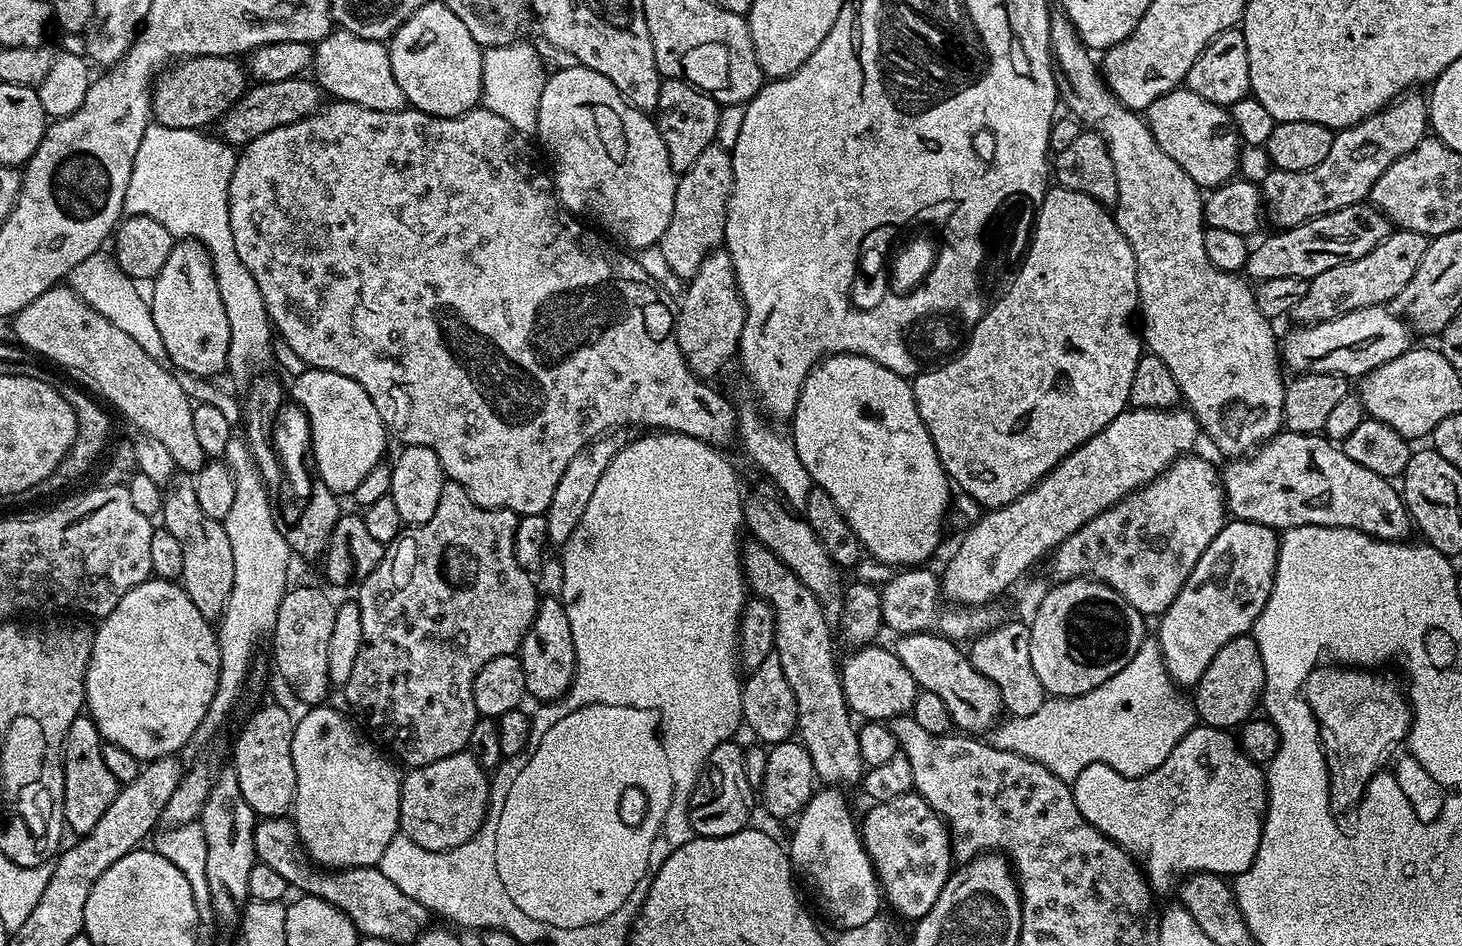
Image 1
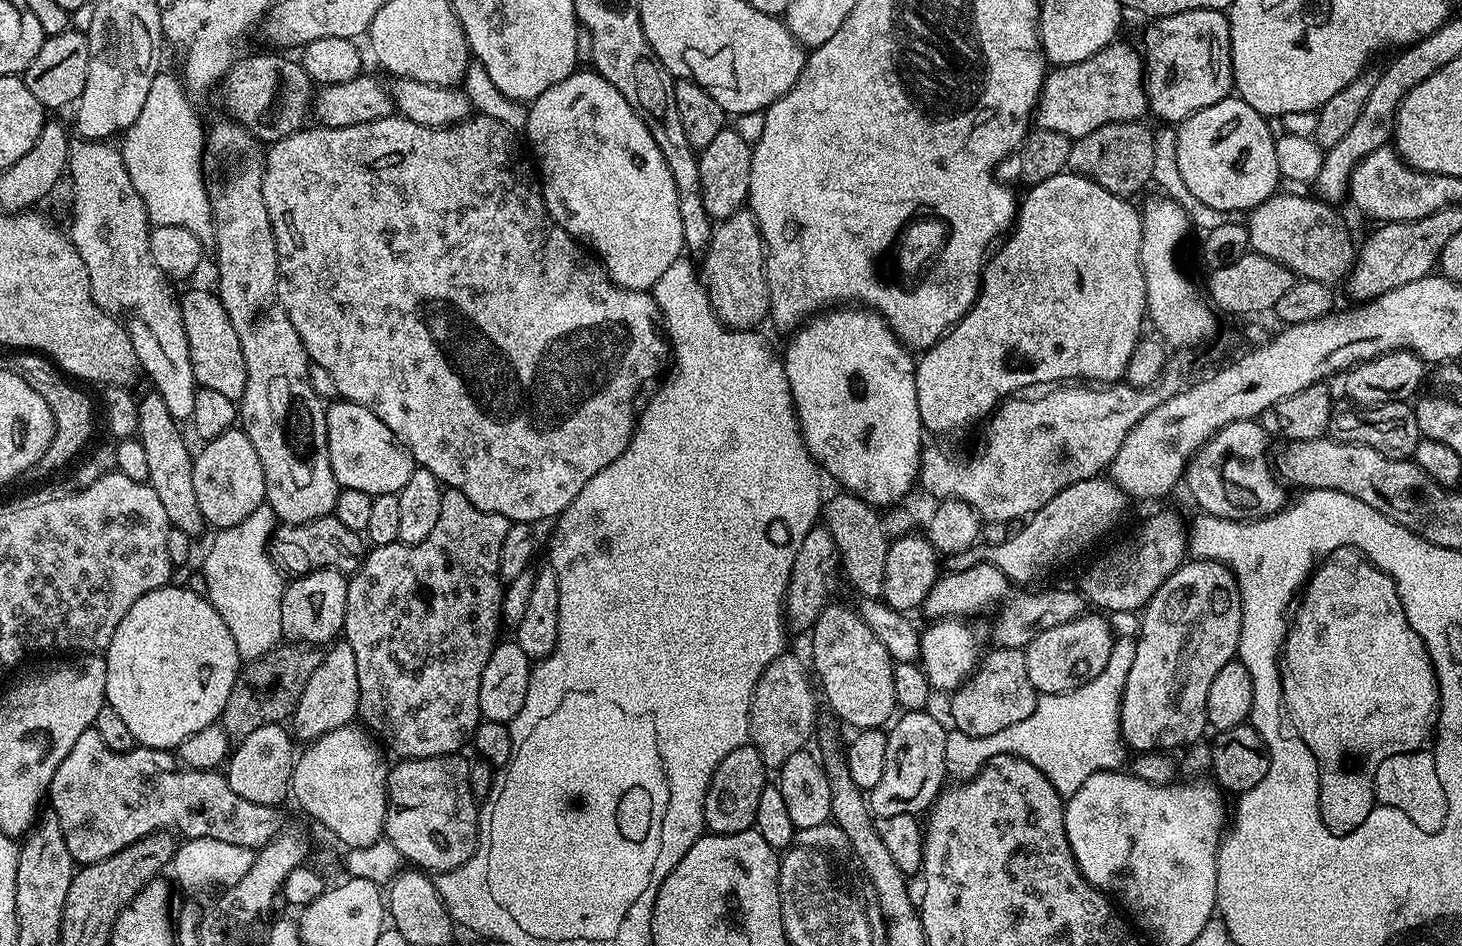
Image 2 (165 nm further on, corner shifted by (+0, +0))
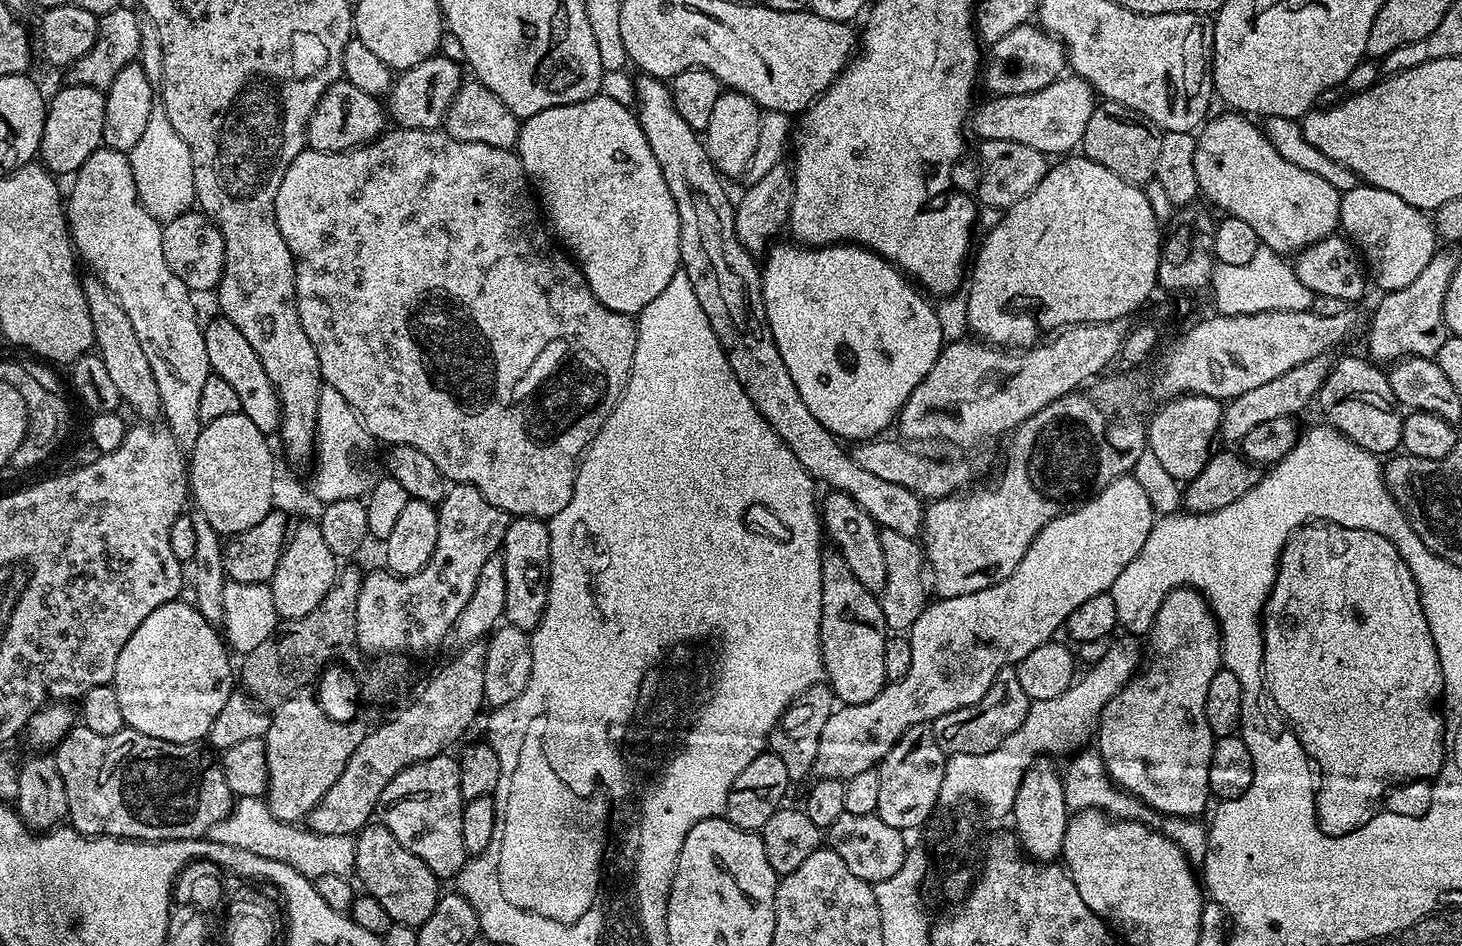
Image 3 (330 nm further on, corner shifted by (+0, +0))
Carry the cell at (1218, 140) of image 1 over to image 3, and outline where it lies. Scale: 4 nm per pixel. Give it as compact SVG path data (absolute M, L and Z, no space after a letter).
M1224 110L1221 116L1214 116L1199 129L1193 156L1197 186L1202 196L1209 200L1209 205L1217 204L1221 213L1242 218L1242 222L1248 223L1254 234L1258 234L1263 247L1281 254L1295 254L1307 244L1317 244L1337 231L1342 195L1337 188L1330 186L1326 178L1318 178L1318 174L1310 174L1310 170L1302 170L1294 166L1294 162L1286 162L1263 131L1251 124L1253 121L1247 115Z

